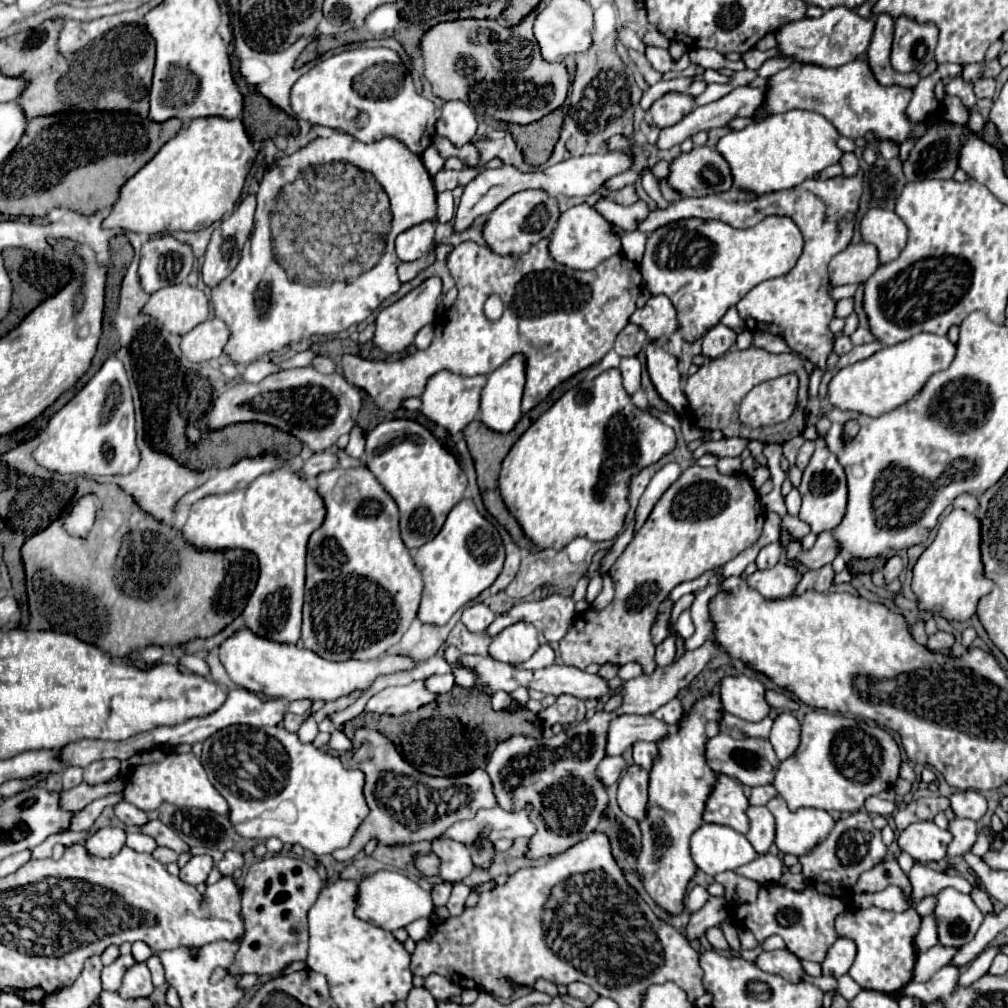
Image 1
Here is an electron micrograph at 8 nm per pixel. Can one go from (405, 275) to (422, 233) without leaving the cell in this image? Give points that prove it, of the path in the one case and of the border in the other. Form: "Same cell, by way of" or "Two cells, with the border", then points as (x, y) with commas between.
Two cells, with the border (402, 262), (414, 262), (419, 260), (419, 258), (424, 258), (428, 254), (428, 251), (434, 248)

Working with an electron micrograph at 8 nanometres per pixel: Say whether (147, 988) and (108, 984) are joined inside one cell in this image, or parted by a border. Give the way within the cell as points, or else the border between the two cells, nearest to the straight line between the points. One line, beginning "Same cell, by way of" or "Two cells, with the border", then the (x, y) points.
Two cells, with the border (118, 992), (122, 986), (125, 972), (136, 963)

